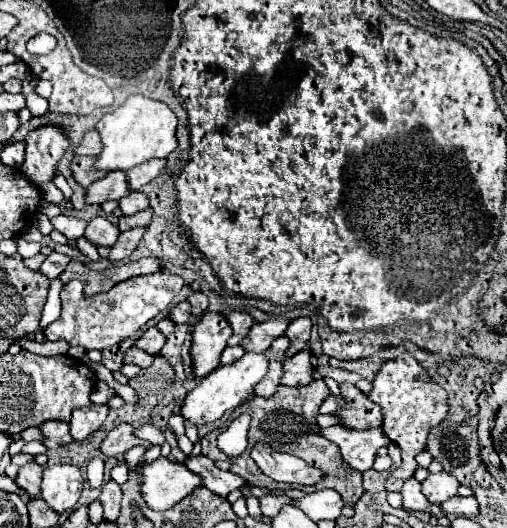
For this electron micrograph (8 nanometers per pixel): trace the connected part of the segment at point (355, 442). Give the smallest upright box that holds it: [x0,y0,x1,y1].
[315,426,391,474]

